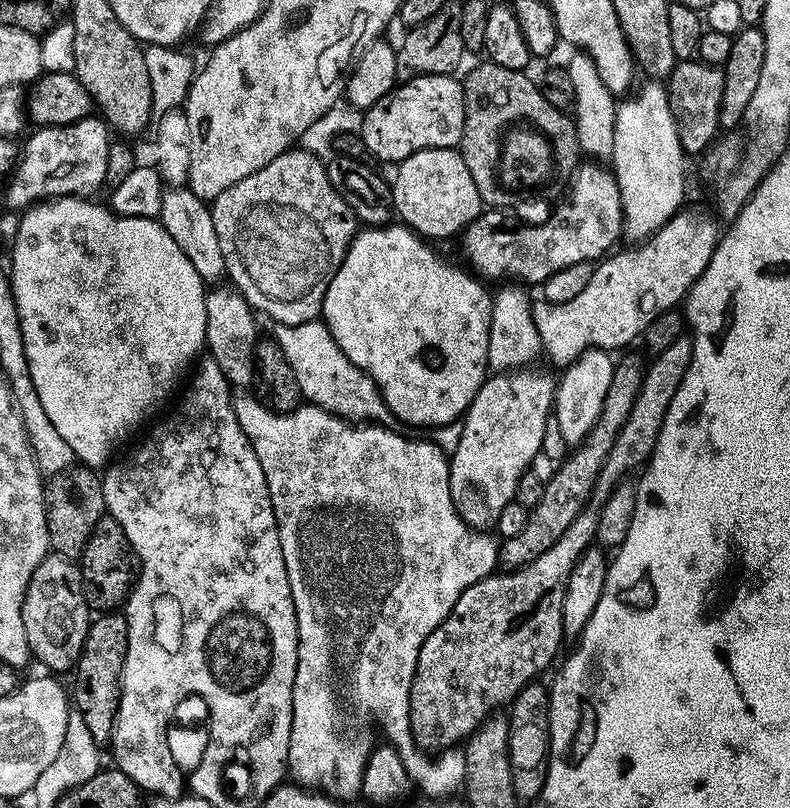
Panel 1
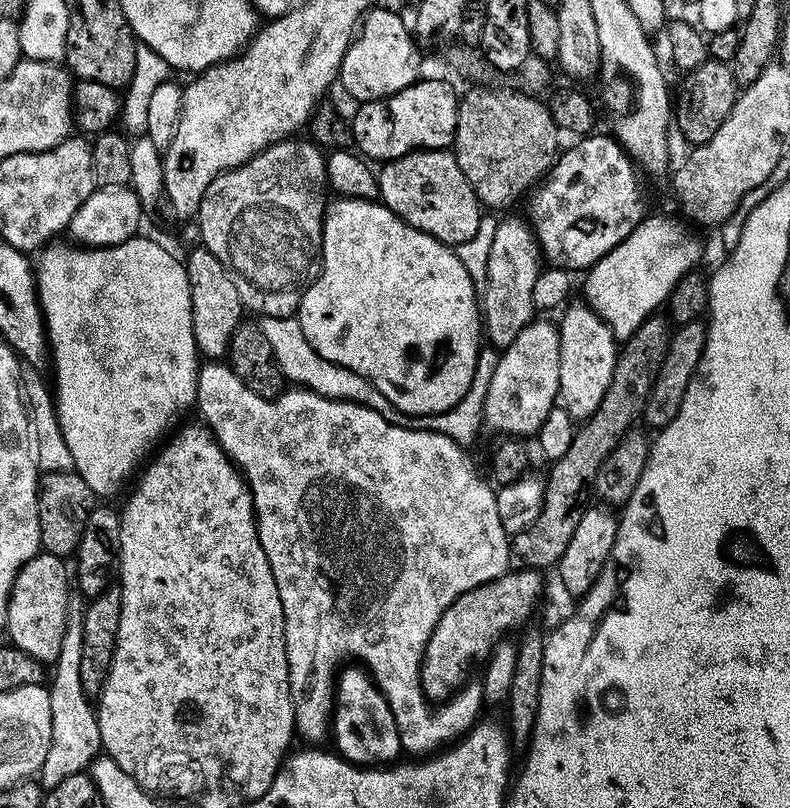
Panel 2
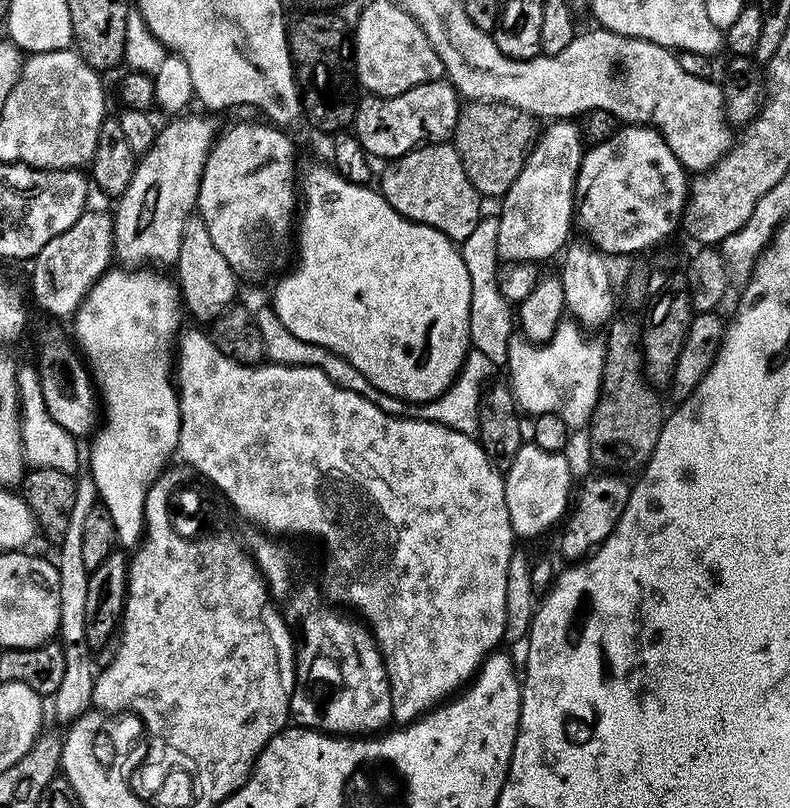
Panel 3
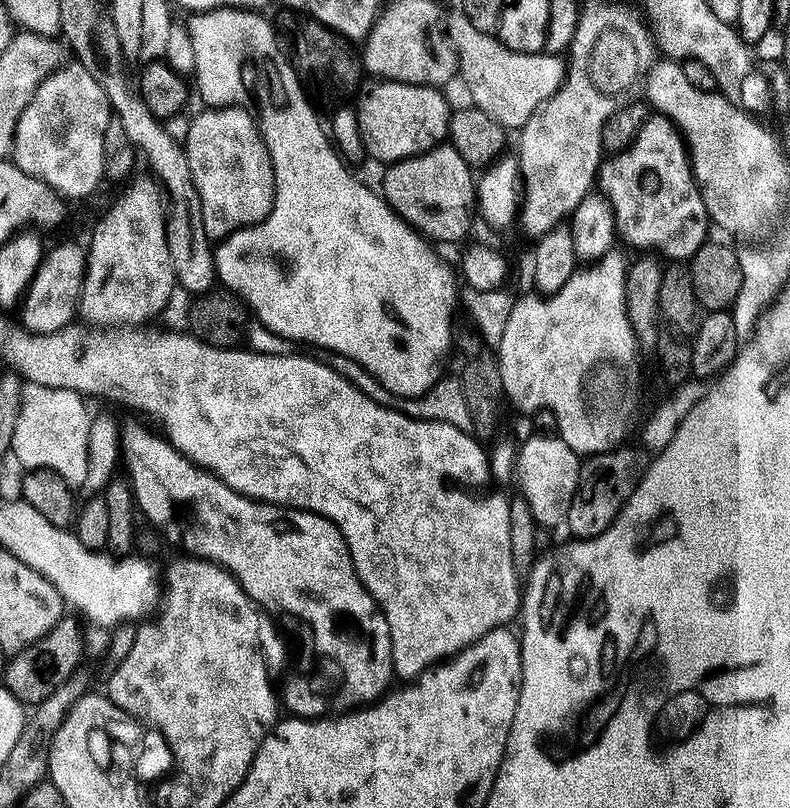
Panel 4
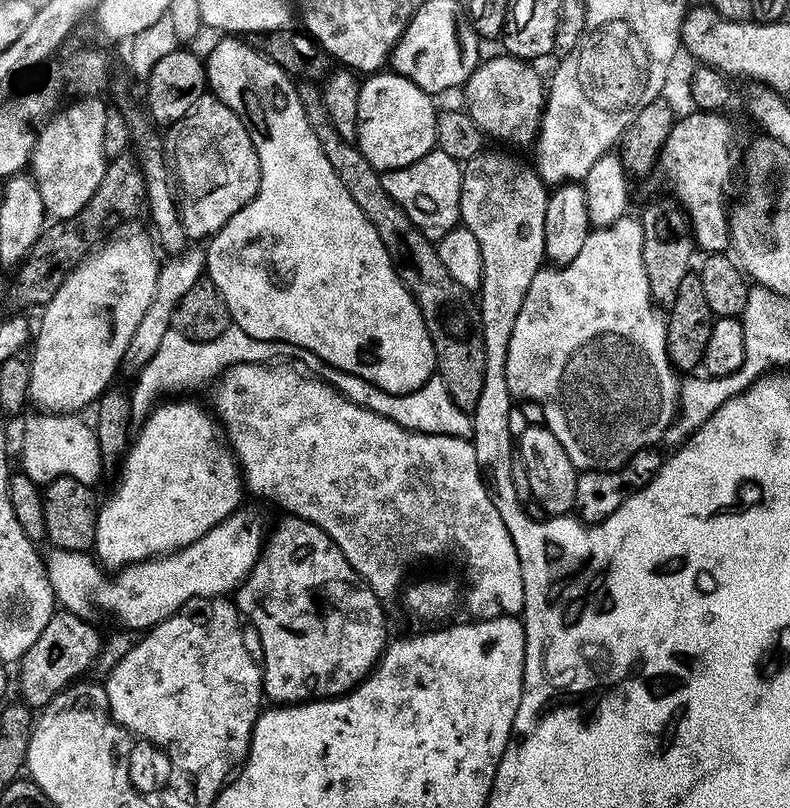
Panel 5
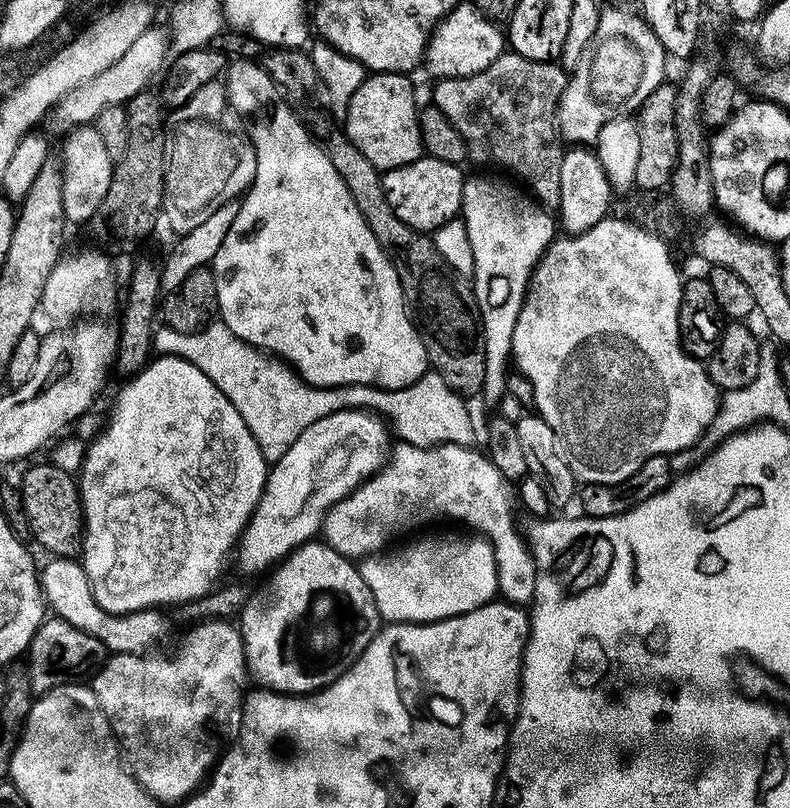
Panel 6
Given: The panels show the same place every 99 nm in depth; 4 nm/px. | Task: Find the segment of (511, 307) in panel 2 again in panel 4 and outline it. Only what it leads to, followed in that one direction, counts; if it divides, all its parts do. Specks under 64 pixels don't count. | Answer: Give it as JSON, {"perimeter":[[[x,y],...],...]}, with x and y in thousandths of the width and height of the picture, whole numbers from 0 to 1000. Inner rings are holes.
{"perimeter":[[[749,5],[735,14],[732,37],[716,74],[713,106],[657,160],[661,246],[656,277],[672,295],[690,292],[696,285],[710,281],[741,243],[751,236],[762,202],[762,161],[776,141],[806,123],[805,113],[809,109],[811,113],[825,80],[832,78],[833,59],[827,41],[816,21],[801,10],[790,5]]]}

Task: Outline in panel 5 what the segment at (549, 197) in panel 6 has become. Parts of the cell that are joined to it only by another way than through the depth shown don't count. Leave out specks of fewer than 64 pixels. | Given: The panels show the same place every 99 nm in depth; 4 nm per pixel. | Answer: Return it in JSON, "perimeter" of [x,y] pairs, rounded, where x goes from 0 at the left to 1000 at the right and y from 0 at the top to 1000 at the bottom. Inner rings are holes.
{"perimeter":[[[632,67],[604,79],[600,92],[585,105],[594,146],[614,170],[639,173],[643,178],[668,178],[677,175],[689,144],[691,99],[677,89],[667,74]],[[618,74],[618,75],[616,75]]]}

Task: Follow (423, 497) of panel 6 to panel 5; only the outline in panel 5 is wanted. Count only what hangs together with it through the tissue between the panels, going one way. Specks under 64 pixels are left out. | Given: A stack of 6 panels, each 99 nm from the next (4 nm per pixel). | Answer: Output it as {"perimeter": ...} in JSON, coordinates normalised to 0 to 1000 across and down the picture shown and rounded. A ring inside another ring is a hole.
{"perimeter":[[[354,449],[297,450],[296,454],[285,458],[271,475],[273,479],[268,485],[268,495],[273,499],[271,515],[286,541],[289,553],[294,556],[294,562],[304,577],[313,608],[337,614],[347,623],[356,624],[365,632],[361,635],[373,636],[378,642],[391,644],[408,656],[413,656],[413,661],[418,661],[418,666],[428,671],[428,681],[438,686],[443,700],[448,700],[451,709],[482,740],[496,738],[505,730],[506,722],[516,708],[516,698],[524,693],[532,693],[535,688],[562,688],[566,683],[584,683],[585,687],[592,688],[592,757],[597,761],[594,764],[603,767],[623,767],[627,762],[657,764],[663,755],[663,722],[661,700],[656,696],[656,681],[651,681],[646,656],[641,656],[641,646],[635,646],[635,636],[630,636],[625,626],[623,610],[605,577],[605,567],[600,562],[596,543],[585,540],[547,540],[542,535],[522,535],[518,530],[504,527],[504,522],[494,517],[480,515],[443,498],[409,469],[405,472],[395,465],[384,465],[377,457],[363,455]]]}

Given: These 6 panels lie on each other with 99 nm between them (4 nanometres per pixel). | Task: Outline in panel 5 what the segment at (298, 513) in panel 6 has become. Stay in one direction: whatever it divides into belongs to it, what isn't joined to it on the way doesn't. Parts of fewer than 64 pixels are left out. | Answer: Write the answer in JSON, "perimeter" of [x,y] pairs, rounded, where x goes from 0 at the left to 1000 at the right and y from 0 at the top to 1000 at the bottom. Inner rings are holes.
{"perimeter":[[[309,632],[295,634],[238,678],[151,704],[143,718],[132,718],[128,699],[115,687],[66,681],[58,688],[58,702],[71,741],[85,756],[97,760],[110,759],[118,743],[124,751],[143,757],[158,778],[186,780],[224,761],[232,748],[252,738],[287,739],[316,710],[337,667],[335,655],[329,655],[323,636]]]}

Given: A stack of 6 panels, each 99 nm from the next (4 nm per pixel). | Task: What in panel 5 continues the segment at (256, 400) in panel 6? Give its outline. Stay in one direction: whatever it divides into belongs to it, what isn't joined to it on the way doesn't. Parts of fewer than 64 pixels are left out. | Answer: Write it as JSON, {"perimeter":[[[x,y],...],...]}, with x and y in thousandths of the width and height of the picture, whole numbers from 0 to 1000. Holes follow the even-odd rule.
{"perimeter":[[[297,403],[287,406],[270,421],[242,421],[229,411],[213,410],[195,441],[171,467],[172,476],[165,480],[167,514],[177,517],[191,510],[199,494],[196,490],[206,480],[233,480],[237,475],[253,475],[257,470],[268,473],[297,450],[338,450],[351,444],[349,431],[351,422],[328,421]],[[415,455],[414,474],[434,488],[443,498],[458,502],[480,515],[504,522],[504,527],[518,530],[522,535],[542,535],[547,540],[585,540],[596,541],[597,516],[577,501],[570,483],[565,483],[565,473],[554,463],[547,464],[538,475],[519,488],[494,488],[468,473],[463,468],[453,468],[442,460],[427,455]]]}

